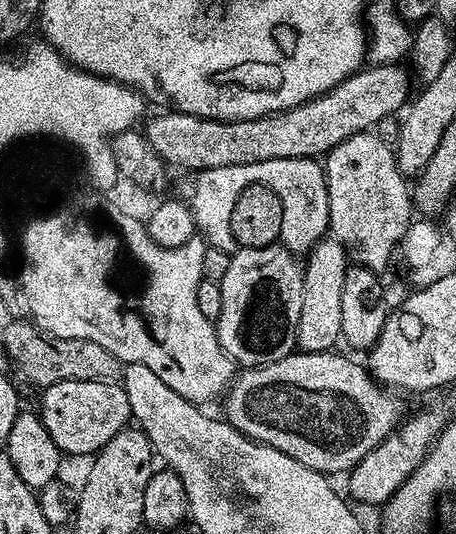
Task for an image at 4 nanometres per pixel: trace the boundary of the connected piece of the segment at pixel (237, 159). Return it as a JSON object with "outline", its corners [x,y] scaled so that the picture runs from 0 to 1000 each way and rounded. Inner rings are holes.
{"outline":[[[873,118],[814,120],[664,197],[542,227],[467,227],[419,212],[355,208],[364,212],[349,219],[331,217],[318,228],[316,255],[333,283],[342,283],[342,290],[351,290],[366,311],[382,315],[384,309],[390,316],[425,316],[423,320],[518,313],[526,305],[579,305],[579,298],[697,298],[754,268],[754,260],[829,238],[820,234],[833,232],[864,210],[871,213],[901,187],[904,144],[882,125]]]}

